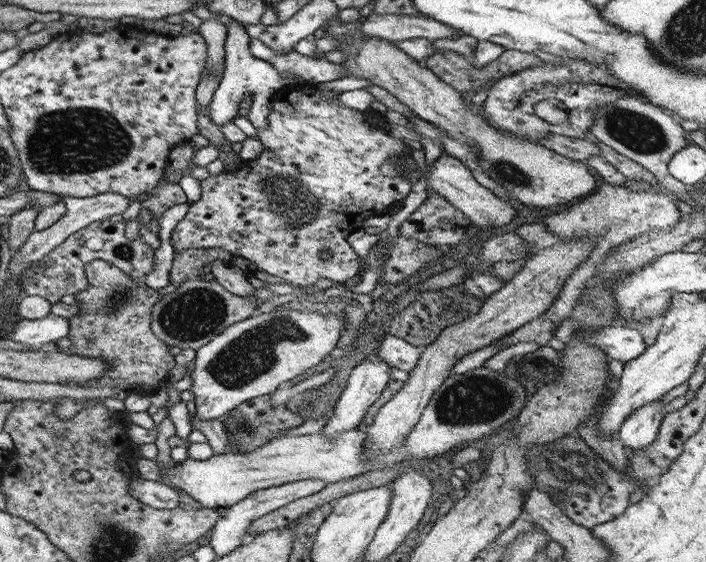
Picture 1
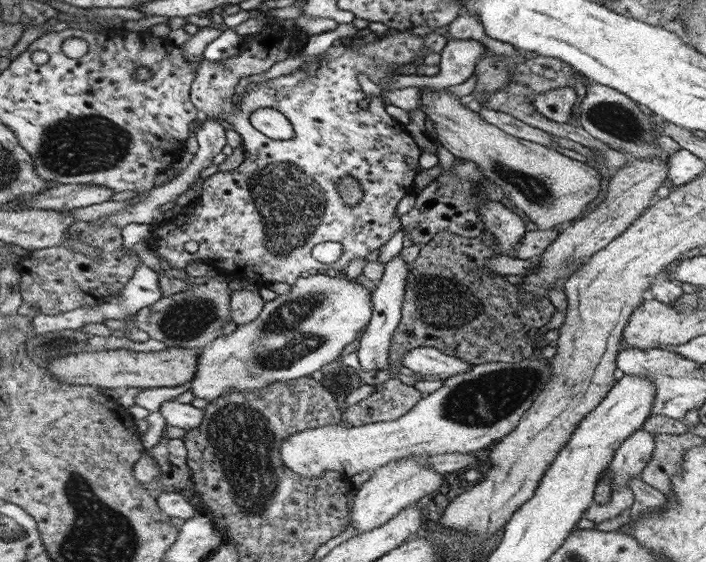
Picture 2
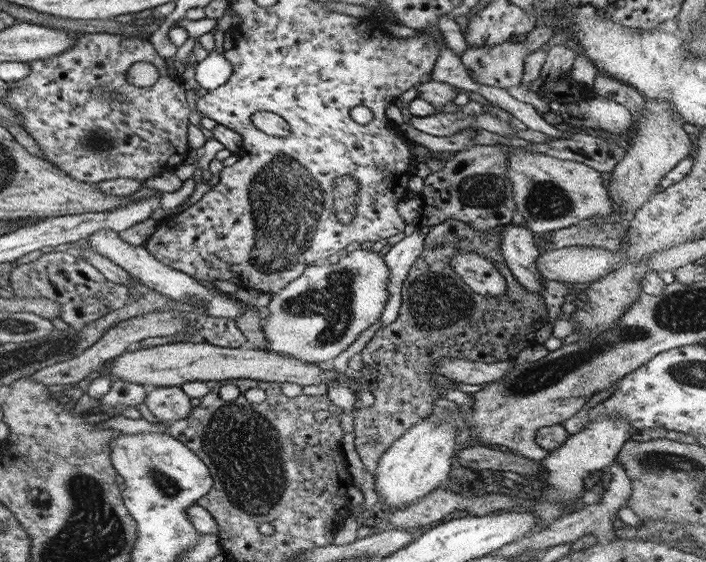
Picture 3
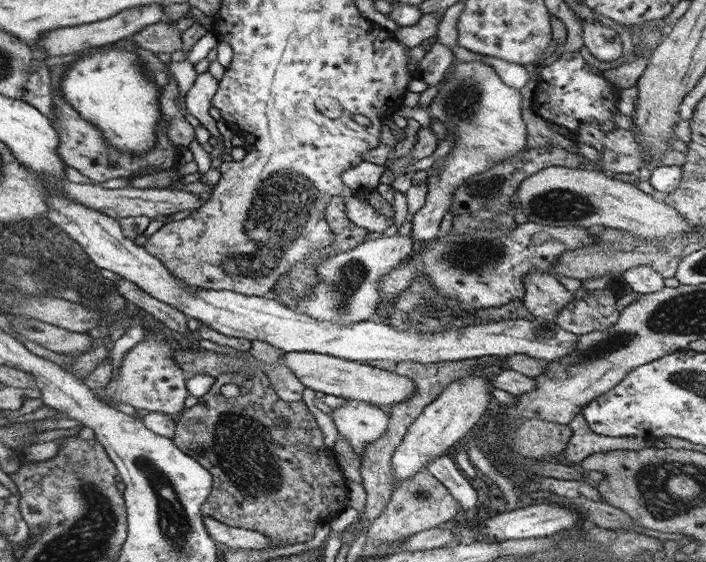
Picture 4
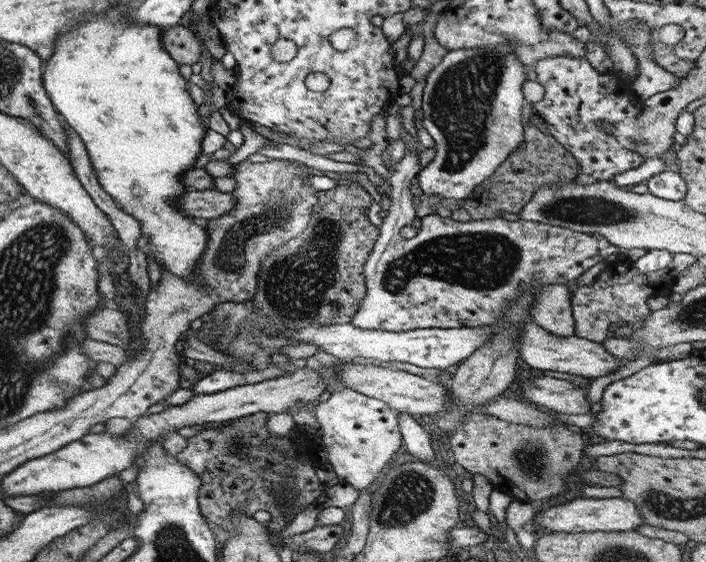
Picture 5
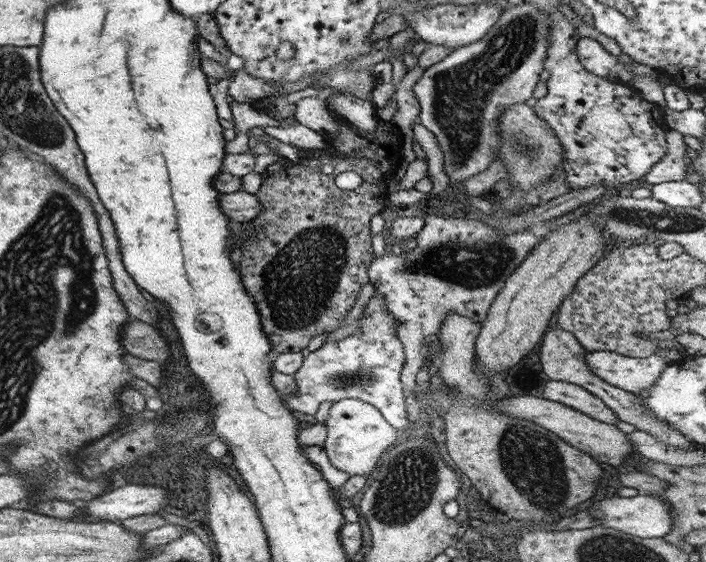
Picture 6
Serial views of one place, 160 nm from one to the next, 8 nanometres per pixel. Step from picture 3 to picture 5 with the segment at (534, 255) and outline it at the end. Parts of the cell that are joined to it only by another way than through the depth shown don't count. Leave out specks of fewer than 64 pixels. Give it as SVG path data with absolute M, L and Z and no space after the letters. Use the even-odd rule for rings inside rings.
M550 284L541 288L528 308L531 321L557 338L575 336L569 298L570 293L564 285Z

